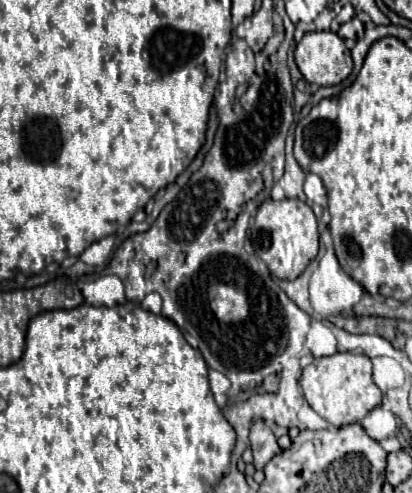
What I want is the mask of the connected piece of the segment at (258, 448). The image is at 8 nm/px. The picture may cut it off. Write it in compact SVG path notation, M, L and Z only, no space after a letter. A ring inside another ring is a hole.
M256 419L250 427L250 443L252 443L252 453L254 453L254 467L256 469L264 469L266 463L280 453L280 447L276 443L274 433L270 431L270 427L262 421Z

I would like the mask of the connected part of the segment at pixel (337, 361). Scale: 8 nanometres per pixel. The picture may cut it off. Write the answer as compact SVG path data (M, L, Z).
M334 353L330 357L314 359L308 367L304 367L300 385L308 405L334 427L358 423L368 411L382 403L382 391L372 381L372 361L366 355Z

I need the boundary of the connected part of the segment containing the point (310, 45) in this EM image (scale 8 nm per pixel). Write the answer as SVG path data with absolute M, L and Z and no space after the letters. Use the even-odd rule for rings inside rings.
M332 31L306 33L294 51L296 65L308 83L332 87L352 73L350 49Z

